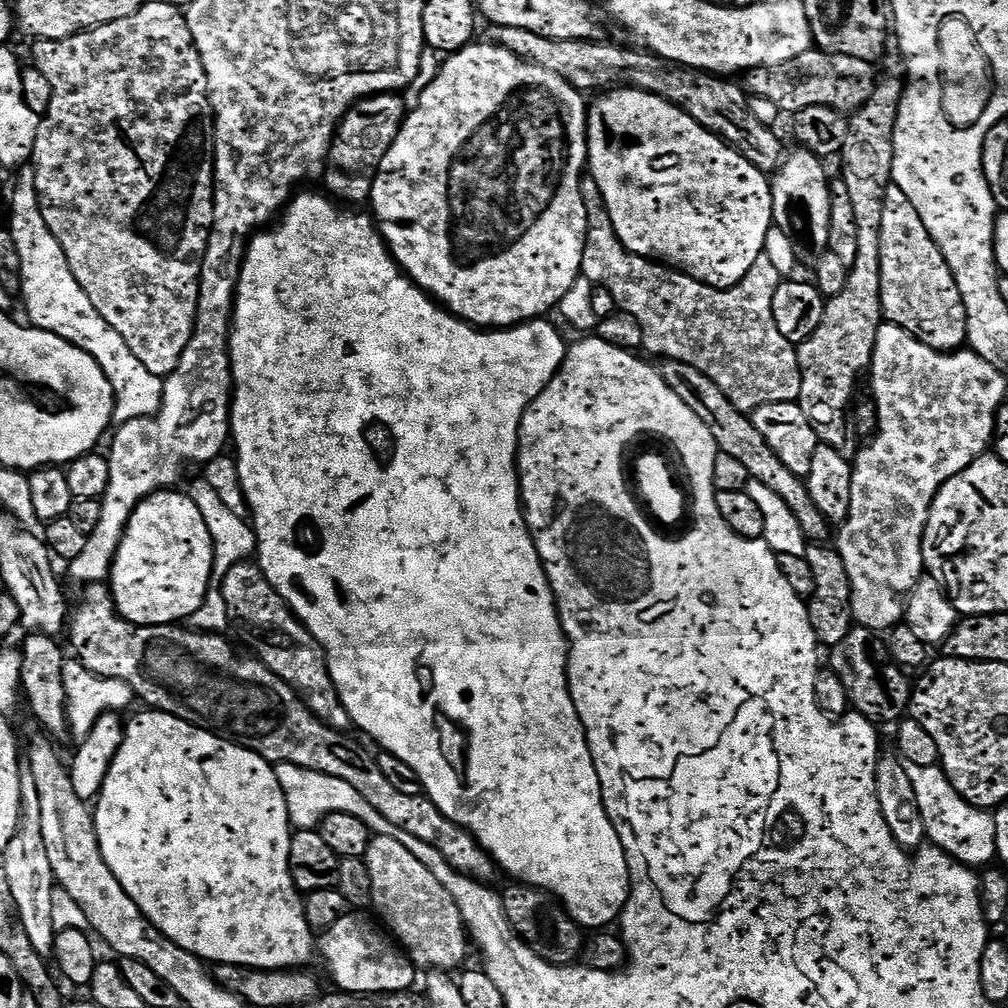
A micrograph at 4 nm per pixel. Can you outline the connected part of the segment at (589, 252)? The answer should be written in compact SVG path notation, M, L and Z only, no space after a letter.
M584 178L580 185L582 202L586 202L588 215L580 267L583 279L590 281L595 287L610 290L610 294L614 294L617 309L630 314L630 318L636 319L638 326L642 326L643 351L649 352L649 357L660 356L664 360L677 360L694 366L694 370L706 374L706 378L710 378L714 386L718 386L718 390L722 390L726 398L734 402L737 410L745 414L757 412L762 406L770 406L774 402L794 404L799 401L802 390L800 353L797 345L782 338L778 325L774 323L774 290L778 290L782 277L770 263L770 258L760 256L758 262L750 266L750 274L746 274L746 278L742 278L742 282L732 288L711 288L698 282L687 272L628 252L626 246L622 246L618 234L614 234L614 222L610 222L606 202L596 183L590 178Z

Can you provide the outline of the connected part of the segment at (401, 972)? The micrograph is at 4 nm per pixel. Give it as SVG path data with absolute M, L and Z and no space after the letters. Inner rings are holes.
M349 914L334 922L332 929L319 937L324 964L336 983L333 985L339 991L356 992L361 996L375 992L406 992L415 985L412 983L418 975L416 965L379 927L377 928L364 914Z

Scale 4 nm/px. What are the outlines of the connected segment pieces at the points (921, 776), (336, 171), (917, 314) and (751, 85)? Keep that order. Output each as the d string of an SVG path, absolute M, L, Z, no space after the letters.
M913 764L905 765L914 787L918 808L922 814L925 837L933 847L950 854L960 864L971 868L985 867L996 857L997 824L995 815L983 808L976 808L962 799L950 785L944 769L939 765L932 768L920 768Z
M385 94L358 100L345 112L332 135L332 145L324 166L323 191L344 206L364 206L371 201L374 178L386 158L386 150L394 146L394 138L404 124L406 107L403 95Z
M894 183L886 190L886 202L882 202L882 234L880 235L882 250L882 310L884 320L889 324L906 330L918 342L930 346L939 352L959 352L968 342L968 323L966 322L966 306L962 302L962 294L958 294L958 282L954 282L954 274L950 266L946 266L946 258L942 258L942 250L930 238L930 230L922 223L918 210L914 210L910 198L898 190Z
M813 50L798 54L798 58L790 62L782 62L782 66L756 68L743 77L742 84L749 97L774 102L781 113L795 114L810 106L824 104L836 112L851 114L870 98L874 87L872 68L867 60Z

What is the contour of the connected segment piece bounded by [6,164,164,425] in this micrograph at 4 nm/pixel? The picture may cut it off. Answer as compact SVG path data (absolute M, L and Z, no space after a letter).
M27 164L18 168L15 176L16 182L10 198L10 222L7 221L6 227L14 238L14 246L18 248L20 296L32 319L29 320L31 327L58 334L58 338L66 338L66 342L86 350L86 354L90 354L90 358L102 366L102 374L106 374L112 387L112 419L117 425L134 422L134 418L156 415L164 393L163 379L150 374L150 370L146 370L146 366L134 358L122 334L118 334L118 330L114 330L114 326L110 326L110 322L106 322L106 318L94 310L90 298L86 298L74 274L70 274L66 254L62 254L58 238L50 234L50 226L46 226L46 220L42 217L32 166Z

